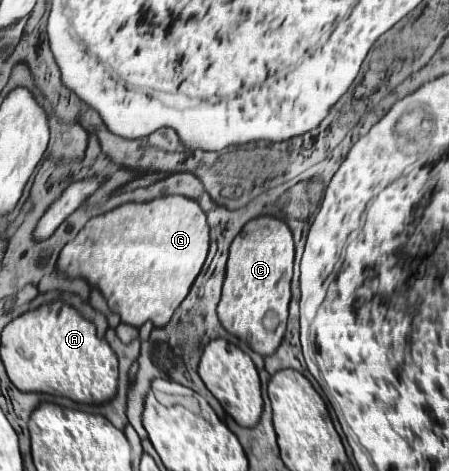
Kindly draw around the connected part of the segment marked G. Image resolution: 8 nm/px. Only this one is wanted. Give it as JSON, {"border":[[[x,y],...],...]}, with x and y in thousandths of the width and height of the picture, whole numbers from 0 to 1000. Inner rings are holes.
{"border":[[[367,416],[323,433],[287,429],[238,454],[203,463],[167,501],[167,510],[158,510],[136,531],[127,573],[145,573],[145,582],[158,590],[180,586],[203,607],[220,611],[243,654],[269,671],[269,684],[310,696],[318,684],[336,679],[345,696],[363,696],[376,688],[385,662],[421,624],[421,611],[461,548],[461,531],[465,476],[448,437],[412,416]]]}

